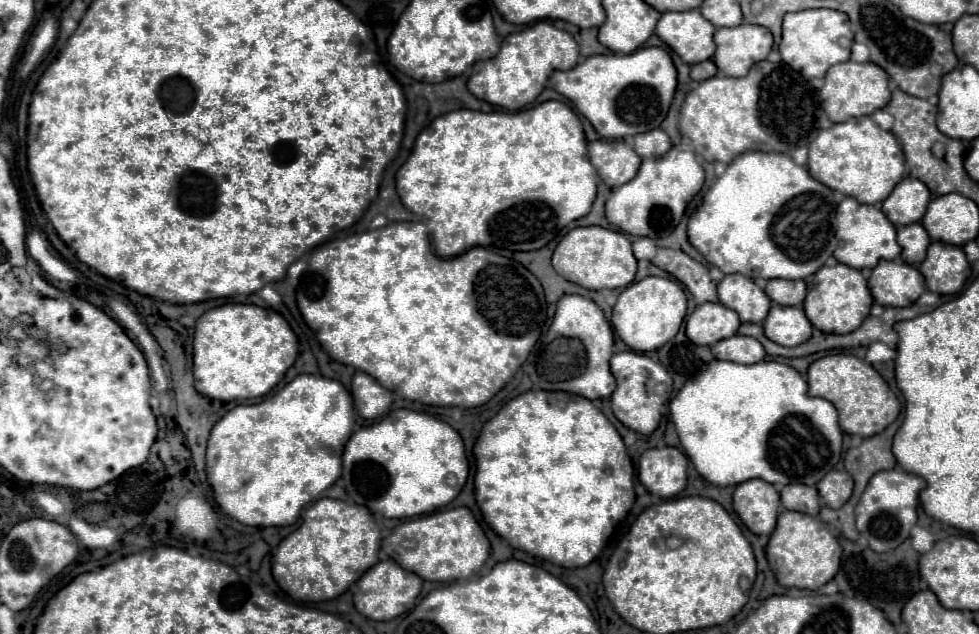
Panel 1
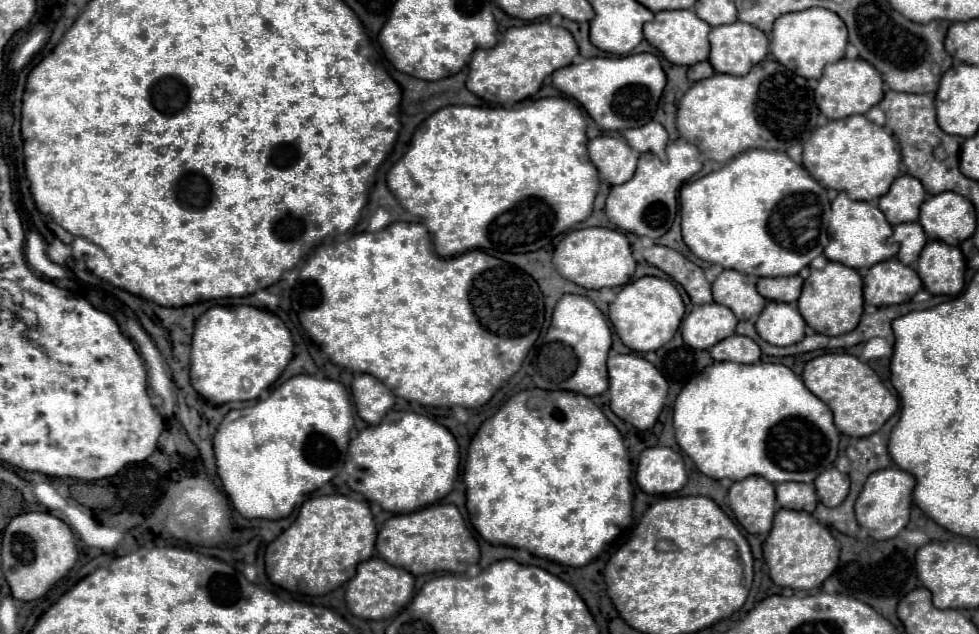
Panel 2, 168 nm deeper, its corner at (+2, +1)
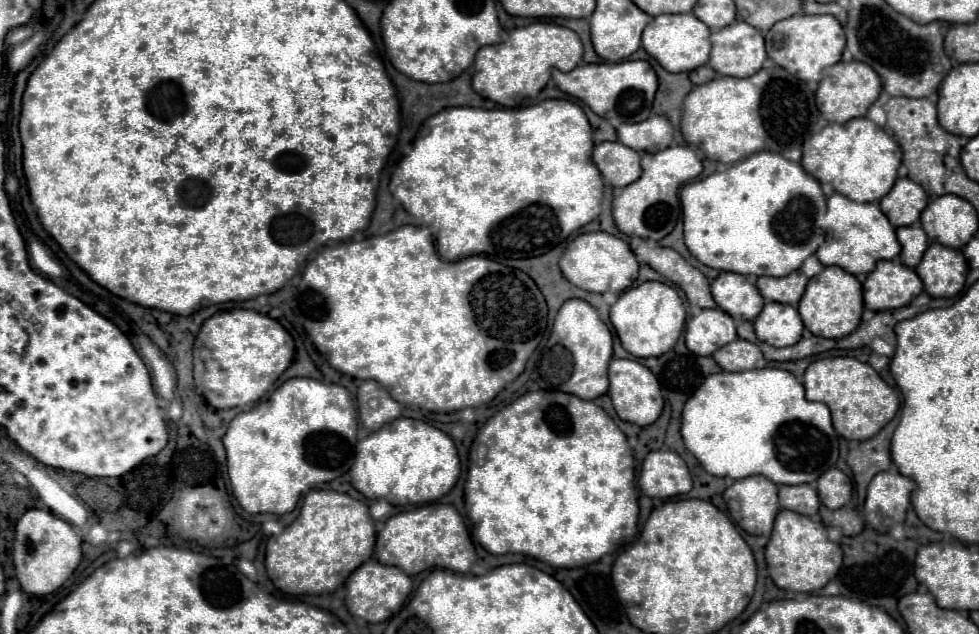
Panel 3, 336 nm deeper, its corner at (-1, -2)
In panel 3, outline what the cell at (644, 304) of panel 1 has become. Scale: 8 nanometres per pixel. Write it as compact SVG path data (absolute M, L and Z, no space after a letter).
M646 281L638 287L626 289L620 295L620 299L610 309L610 321L622 341L622 347L634 357L646 359L664 355L674 347L684 329L686 311L680 295L670 285L658 281Z

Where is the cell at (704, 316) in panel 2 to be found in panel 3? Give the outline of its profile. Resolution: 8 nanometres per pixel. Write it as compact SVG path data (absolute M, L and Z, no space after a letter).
M702 309L684 329L685 344L696 355L712 355L736 339L734 319L722 309Z

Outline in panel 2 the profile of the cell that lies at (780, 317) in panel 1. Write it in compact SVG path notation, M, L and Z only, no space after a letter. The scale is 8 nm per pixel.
M767 302L759 320L755 322L757 334L773 346L797 344L805 336L805 320L795 304Z

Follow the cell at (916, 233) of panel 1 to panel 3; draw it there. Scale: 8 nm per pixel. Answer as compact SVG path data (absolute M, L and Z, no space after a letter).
M920 225L898 227L898 229L896 229L896 237L898 237L900 245L902 245L900 261L902 261L906 267L914 269L914 267L920 263L924 251L926 251L926 247L928 247L928 237L926 237L924 229L922 229Z

